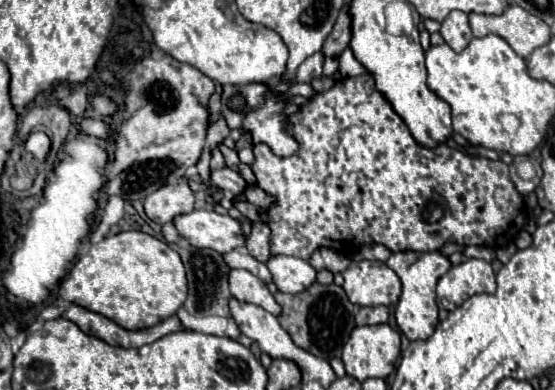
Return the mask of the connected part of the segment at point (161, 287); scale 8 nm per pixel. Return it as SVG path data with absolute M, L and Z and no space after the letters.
M128 230L106 236L72 266L60 286L60 296L86 310L102 314L126 330L142 330L178 312L188 294L186 270L176 250L166 242Z

